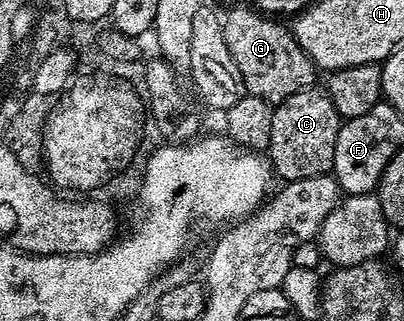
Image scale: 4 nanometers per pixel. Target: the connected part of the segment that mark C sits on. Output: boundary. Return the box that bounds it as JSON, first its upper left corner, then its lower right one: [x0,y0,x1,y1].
[268,87,343,182]

